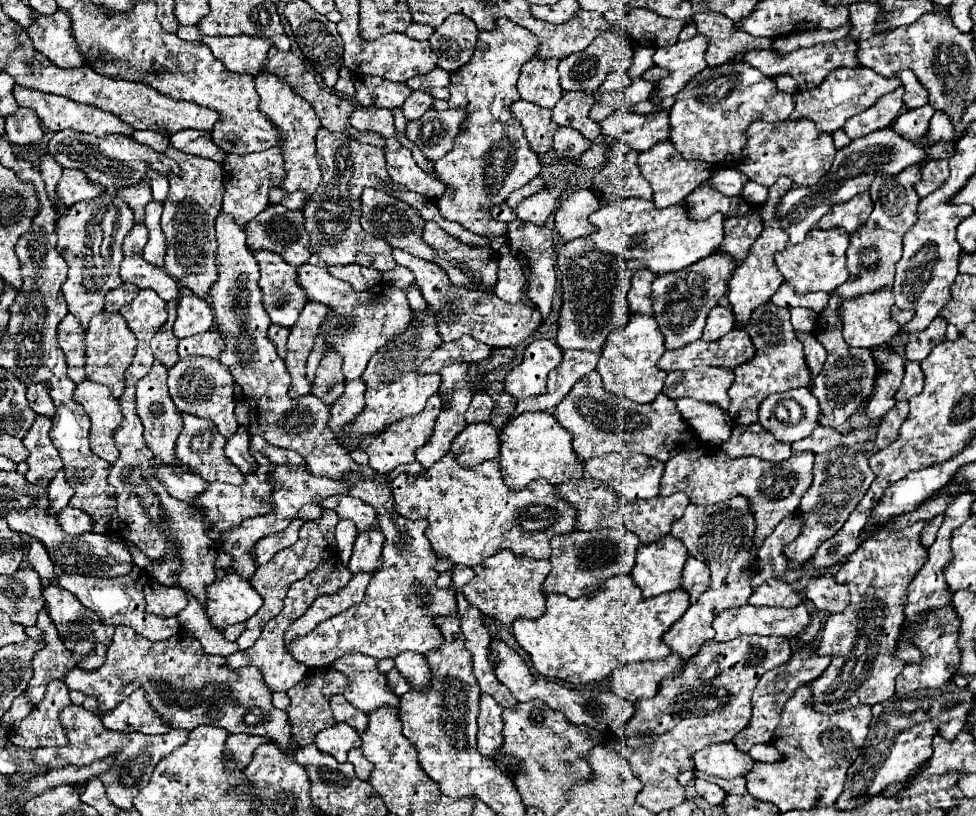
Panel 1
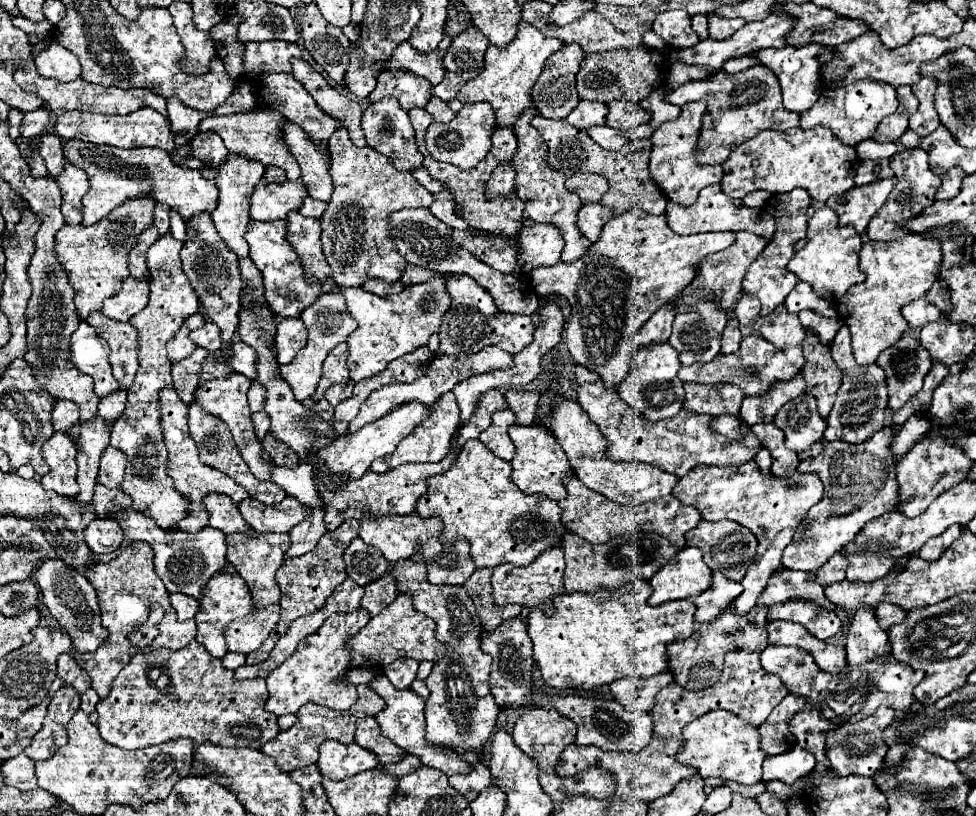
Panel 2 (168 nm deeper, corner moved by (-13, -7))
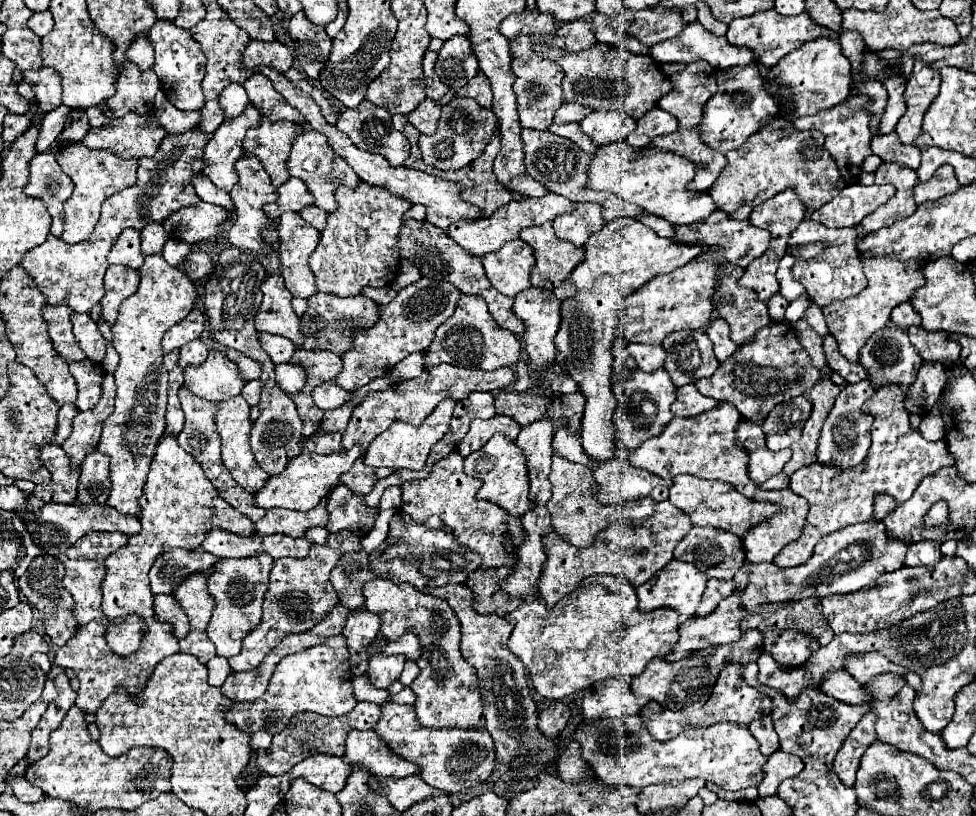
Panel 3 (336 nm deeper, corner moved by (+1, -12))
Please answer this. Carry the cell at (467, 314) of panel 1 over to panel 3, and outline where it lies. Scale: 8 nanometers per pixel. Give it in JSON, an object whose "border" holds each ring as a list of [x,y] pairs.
{"border":[[[462,294],[458,300],[458,308],[450,320],[446,320],[434,334],[430,348],[424,352],[426,366],[436,364],[454,364],[462,368],[480,368],[480,370],[496,370],[500,366],[512,366],[520,356],[520,340],[510,332],[496,324],[496,320],[488,314],[486,302],[478,296]]]}

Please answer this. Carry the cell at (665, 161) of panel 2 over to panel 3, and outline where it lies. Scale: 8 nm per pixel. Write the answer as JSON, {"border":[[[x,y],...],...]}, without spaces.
{"border":[[[698,60],[694,64],[686,64],[682,72],[676,72],[674,76],[670,76],[670,82],[674,84],[674,88],[666,96],[662,96],[658,106],[676,116],[678,130],[672,132],[670,136],[658,136],[648,144],[650,148],[674,152],[674,154],[690,160],[694,164],[694,168],[696,168],[696,174],[694,174],[694,180],[688,184],[688,188],[698,190],[698,192],[706,192],[714,184],[714,180],[718,178],[720,170],[726,166],[726,156],[720,154],[718,150],[708,148],[698,136],[698,124],[700,124],[700,118],[702,118],[702,106],[716,92],[716,76],[714,74],[716,74],[716,70],[710,64]]]}

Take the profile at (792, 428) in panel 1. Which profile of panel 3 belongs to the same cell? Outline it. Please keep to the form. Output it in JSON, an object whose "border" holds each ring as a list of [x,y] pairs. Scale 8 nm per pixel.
{"border":[[[796,396],[794,400],[778,404],[778,408],[770,410],[768,418],[762,424],[766,434],[766,446],[770,450],[790,448],[802,434],[804,422],[808,420],[812,404],[804,396]]]}

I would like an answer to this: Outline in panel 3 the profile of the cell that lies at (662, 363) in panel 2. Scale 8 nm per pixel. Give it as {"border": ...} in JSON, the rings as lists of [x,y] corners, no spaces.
{"border":[[[634,368],[630,374],[630,380],[618,382],[612,386],[616,392],[616,408],[614,408],[614,424],[616,424],[616,438],[622,442],[624,448],[634,450],[644,440],[656,436],[662,432],[664,424],[674,418],[670,406],[674,402],[674,390],[668,372],[664,368],[658,368],[654,372],[642,372],[640,368]]]}

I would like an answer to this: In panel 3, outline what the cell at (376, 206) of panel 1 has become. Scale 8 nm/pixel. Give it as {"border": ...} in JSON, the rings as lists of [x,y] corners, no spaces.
{"border":[[[404,220],[400,226],[400,234],[398,234],[398,248],[400,248],[400,258],[406,260],[414,260],[414,264],[418,264],[418,270],[422,272],[422,276],[426,278],[434,278],[434,280],[446,280],[450,284],[454,284],[462,294],[476,294],[482,296],[488,304],[488,312],[492,314],[492,318],[502,326],[508,328],[514,334],[524,334],[524,324],[522,320],[518,320],[518,316],[514,316],[512,312],[512,302],[514,298],[500,294],[486,278],[486,272],[482,268],[482,262],[476,260],[472,254],[468,254],[466,250],[462,250],[458,244],[454,244],[452,238],[448,238],[444,234],[442,228],[432,226],[430,222],[418,222],[418,220]]]}

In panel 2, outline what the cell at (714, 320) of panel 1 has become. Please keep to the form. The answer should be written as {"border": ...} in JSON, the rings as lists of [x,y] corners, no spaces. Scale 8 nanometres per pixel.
{"border":[[[732,317],[732,319],[728,319],[724,335],[722,335],[722,351],[724,353],[736,353],[740,349],[740,341],[742,341],[742,335],[738,329],[738,319]]]}

